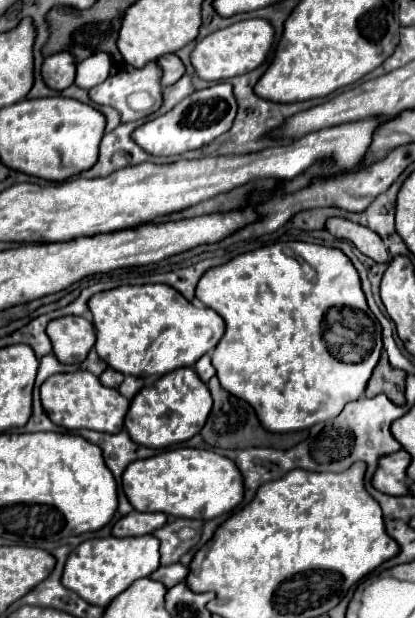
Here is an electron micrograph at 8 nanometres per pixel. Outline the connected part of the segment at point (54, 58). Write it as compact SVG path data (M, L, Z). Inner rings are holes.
M67 51L49 55L43 61L41 75L49 89L63 91L69 85L73 85L73 81L75 81L75 59Z

